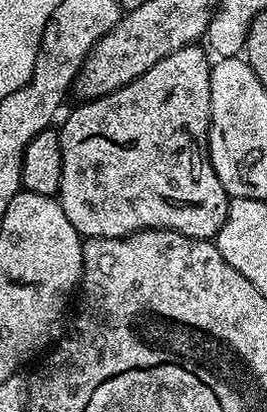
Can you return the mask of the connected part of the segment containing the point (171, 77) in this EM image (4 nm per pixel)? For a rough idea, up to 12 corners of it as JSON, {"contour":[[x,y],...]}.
{"contour":[[161,57],[57,130],[83,239],[205,238],[210,78]]}

